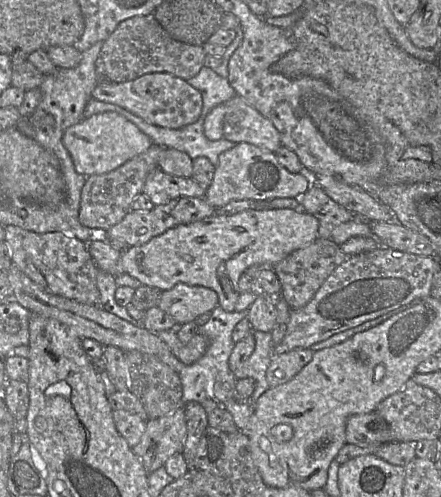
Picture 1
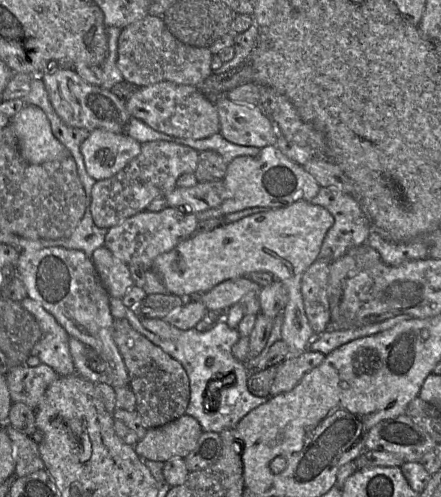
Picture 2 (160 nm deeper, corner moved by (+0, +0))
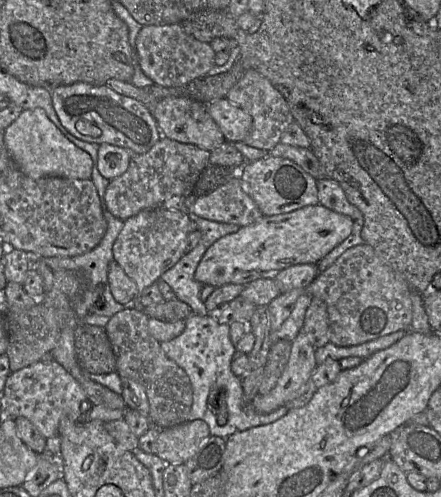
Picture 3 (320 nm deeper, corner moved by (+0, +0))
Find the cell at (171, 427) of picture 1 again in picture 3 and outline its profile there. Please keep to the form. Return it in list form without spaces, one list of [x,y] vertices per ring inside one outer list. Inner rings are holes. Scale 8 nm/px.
[[[200,419],[161,429],[155,455],[166,464],[184,464],[200,450],[209,436],[208,424]]]

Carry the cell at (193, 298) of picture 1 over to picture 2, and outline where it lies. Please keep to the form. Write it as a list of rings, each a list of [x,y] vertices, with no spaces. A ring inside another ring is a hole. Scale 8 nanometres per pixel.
[[[246,277],[224,281],[207,292],[198,295],[209,311],[226,311],[232,305],[239,303],[242,297],[249,293],[258,295],[261,286]]]

